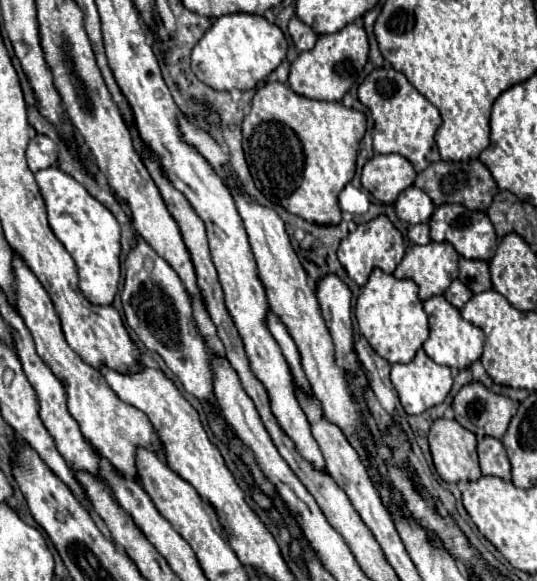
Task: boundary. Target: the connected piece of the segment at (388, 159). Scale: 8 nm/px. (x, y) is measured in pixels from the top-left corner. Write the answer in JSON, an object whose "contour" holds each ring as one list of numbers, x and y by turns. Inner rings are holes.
{"contour":[[374,155,362,169,362,185,380,201,394,203,400,191,416,179,414,167,402,155]]}

